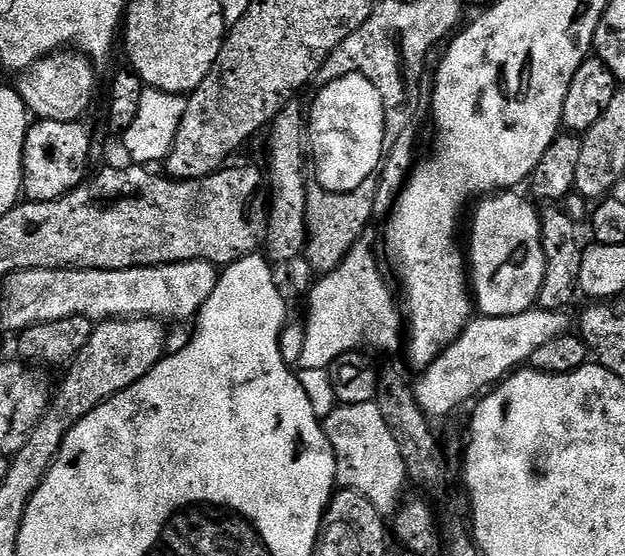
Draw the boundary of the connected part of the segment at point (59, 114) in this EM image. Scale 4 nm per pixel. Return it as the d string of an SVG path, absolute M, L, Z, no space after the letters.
M60 51L43 57L37 63L33 64L27 70L20 74L20 81L17 82L19 94L22 101L26 103L27 110L36 118L44 121L71 122L83 119L83 115L91 105L95 93L95 73L94 64L90 58L77 51Z

